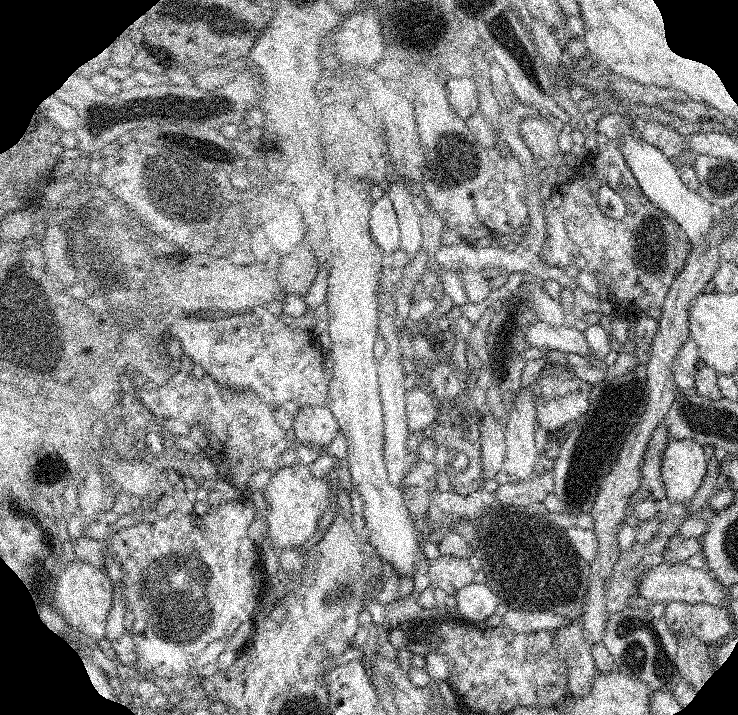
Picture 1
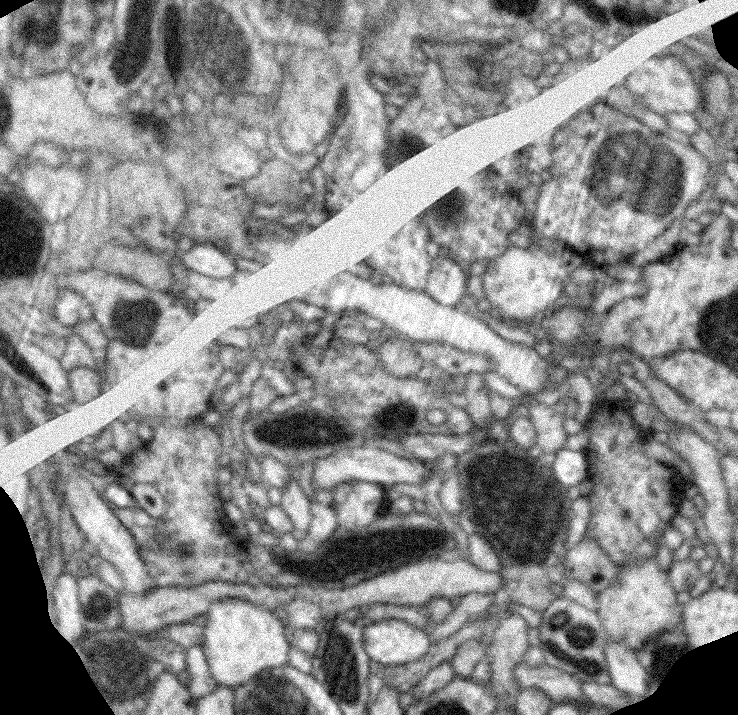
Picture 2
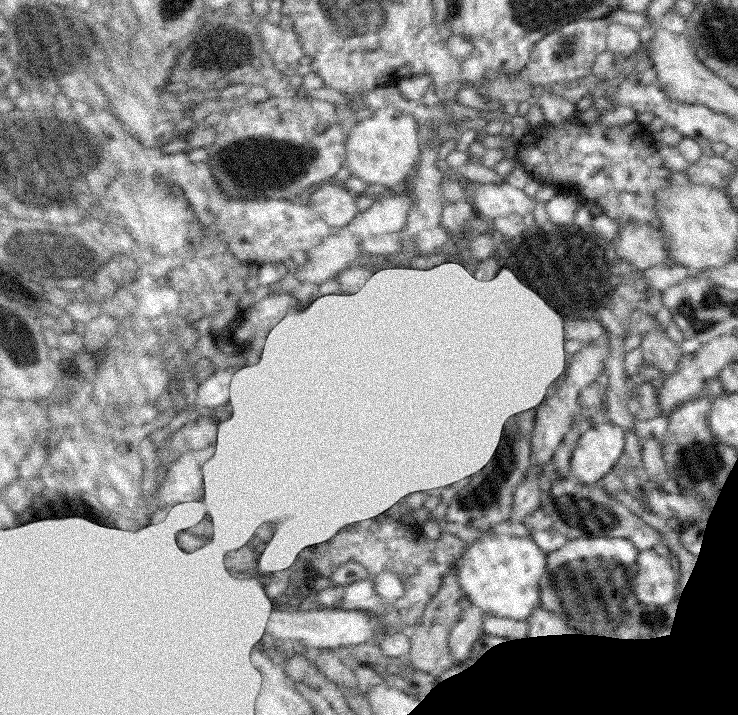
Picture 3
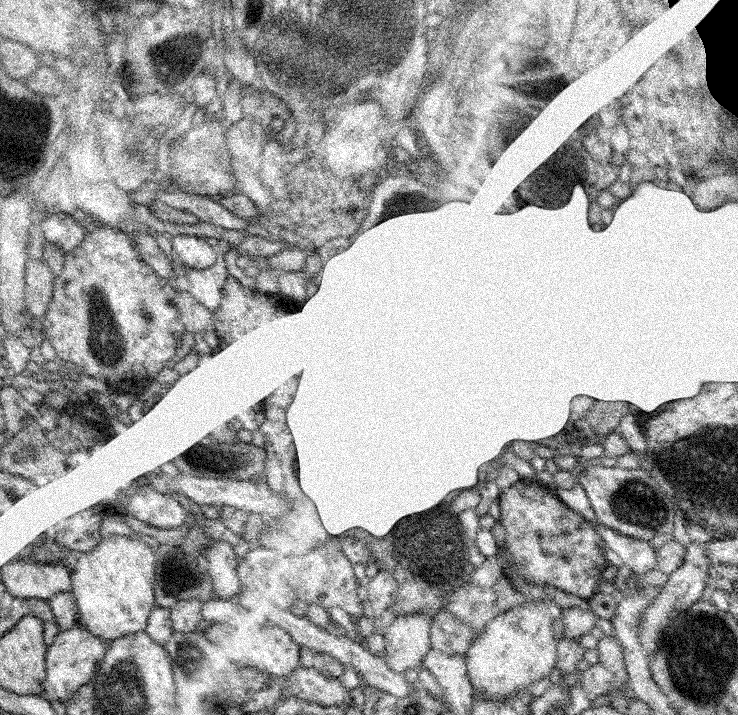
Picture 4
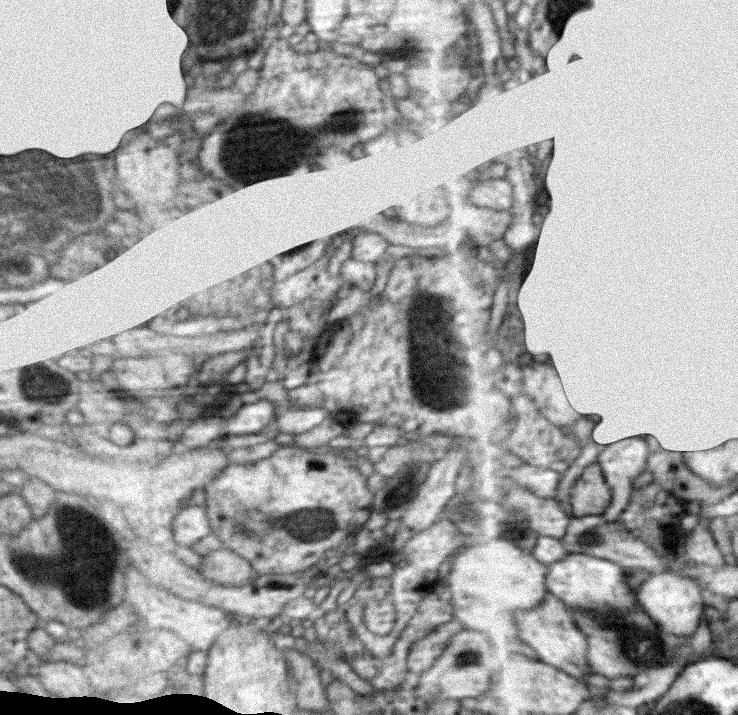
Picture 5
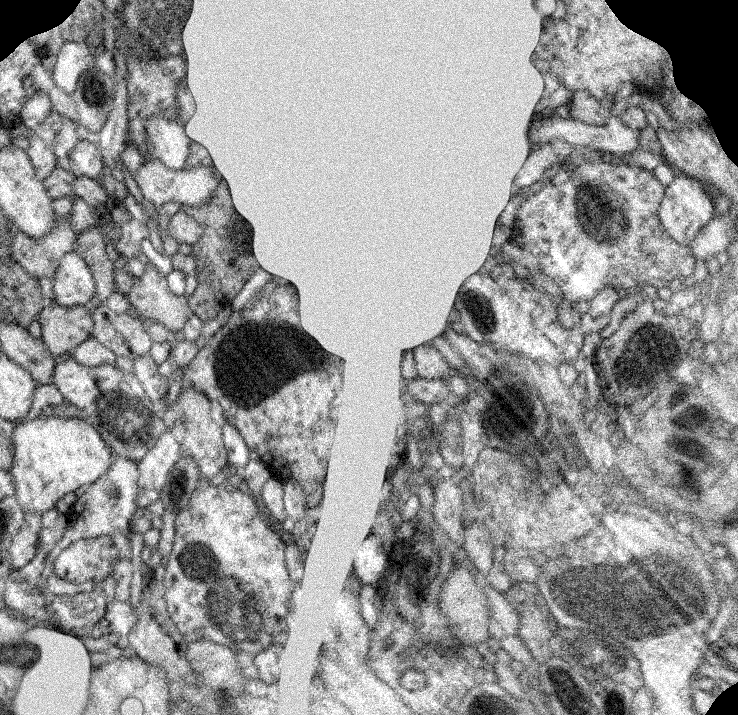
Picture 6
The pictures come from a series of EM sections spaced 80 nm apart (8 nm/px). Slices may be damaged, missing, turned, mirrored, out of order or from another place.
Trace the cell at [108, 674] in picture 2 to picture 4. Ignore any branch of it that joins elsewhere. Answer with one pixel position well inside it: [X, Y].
[4, 612]

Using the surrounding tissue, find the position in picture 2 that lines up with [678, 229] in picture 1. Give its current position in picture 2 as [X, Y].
[158, 572]

